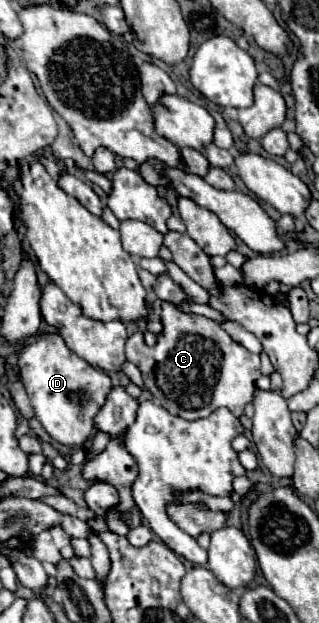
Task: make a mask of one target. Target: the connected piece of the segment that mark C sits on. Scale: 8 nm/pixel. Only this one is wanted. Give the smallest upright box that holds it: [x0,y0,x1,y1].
[126,302,262,420]

